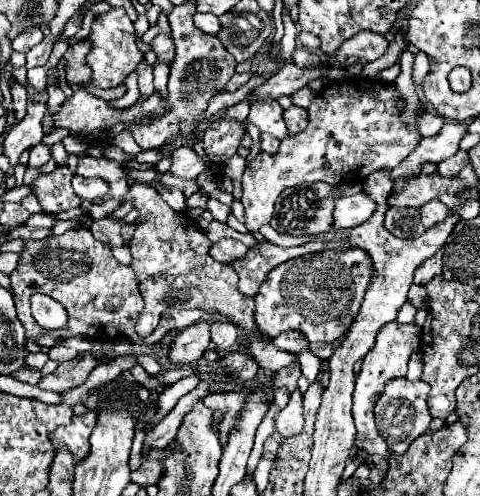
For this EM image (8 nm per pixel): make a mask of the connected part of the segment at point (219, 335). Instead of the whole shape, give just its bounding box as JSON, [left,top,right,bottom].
[211,322,237,350]

